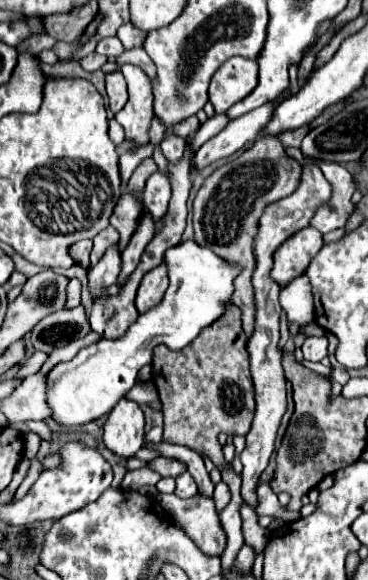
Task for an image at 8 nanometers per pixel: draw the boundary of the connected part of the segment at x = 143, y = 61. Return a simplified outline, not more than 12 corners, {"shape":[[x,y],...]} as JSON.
{"shape":[[141,47],[119,57],[117,63],[137,65],[149,77],[155,77],[155,65]]}

